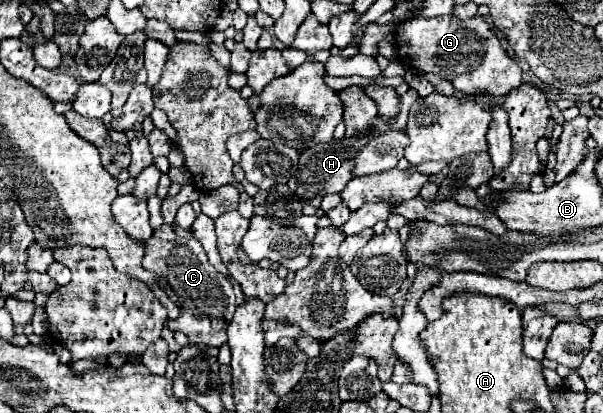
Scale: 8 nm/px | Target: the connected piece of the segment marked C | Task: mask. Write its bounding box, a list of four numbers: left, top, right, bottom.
[142,230,236,346]

